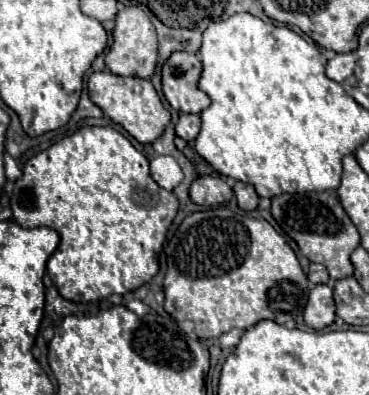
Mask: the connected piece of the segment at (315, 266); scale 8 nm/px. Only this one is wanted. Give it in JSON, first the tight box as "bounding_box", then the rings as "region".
{"bounding_box":[308,263,332,283],"region":[[[310,263],[310,273],[308,273],[308,279],[312,283],[332,283],[330,277],[328,277],[328,271],[324,265],[320,263]]]}

